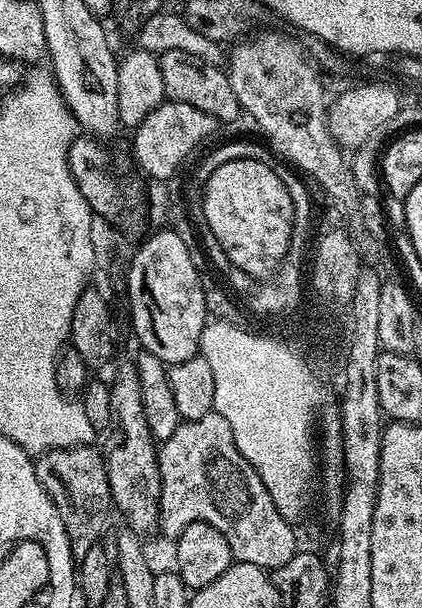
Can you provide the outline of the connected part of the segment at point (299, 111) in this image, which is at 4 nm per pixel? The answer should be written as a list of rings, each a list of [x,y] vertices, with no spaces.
[[[264,34],[237,42],[231,48],[226,70],[234,97],[238,97],[243,114],[249,115],[260,126],[261,133],[268,135],[268,147],[299,172],[312,172],[334,199],[335,210],[350,213],[363,200],[354,177],[347,172],[345,152],[328,132],[328,107],[324,103],[324,87],[316,76],[317,68],[311,62],[308,64],[299,49],[284,36]]]

